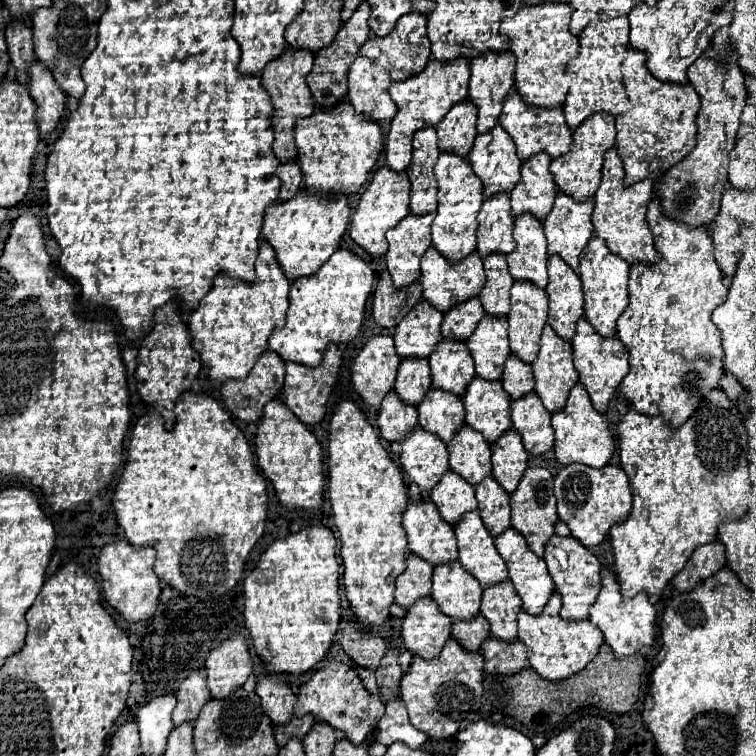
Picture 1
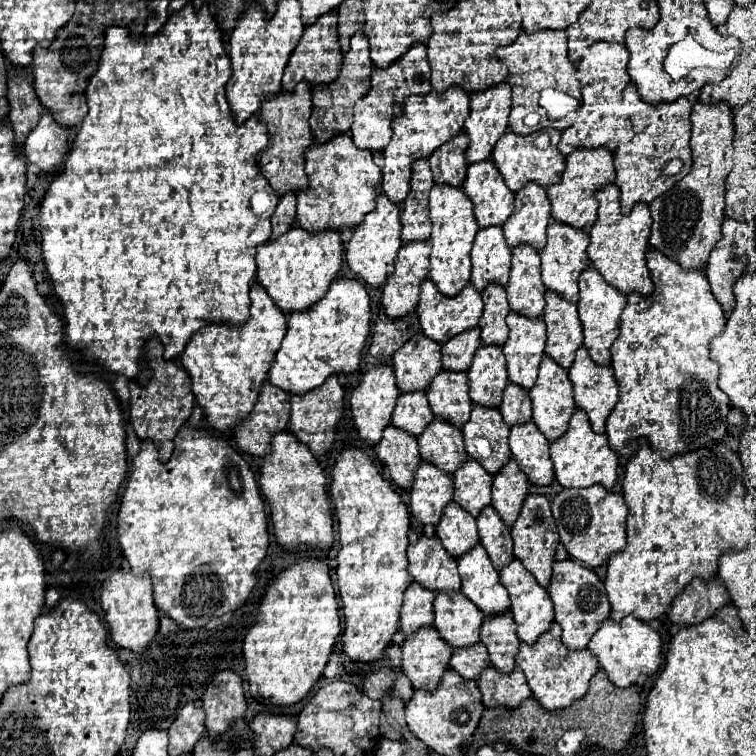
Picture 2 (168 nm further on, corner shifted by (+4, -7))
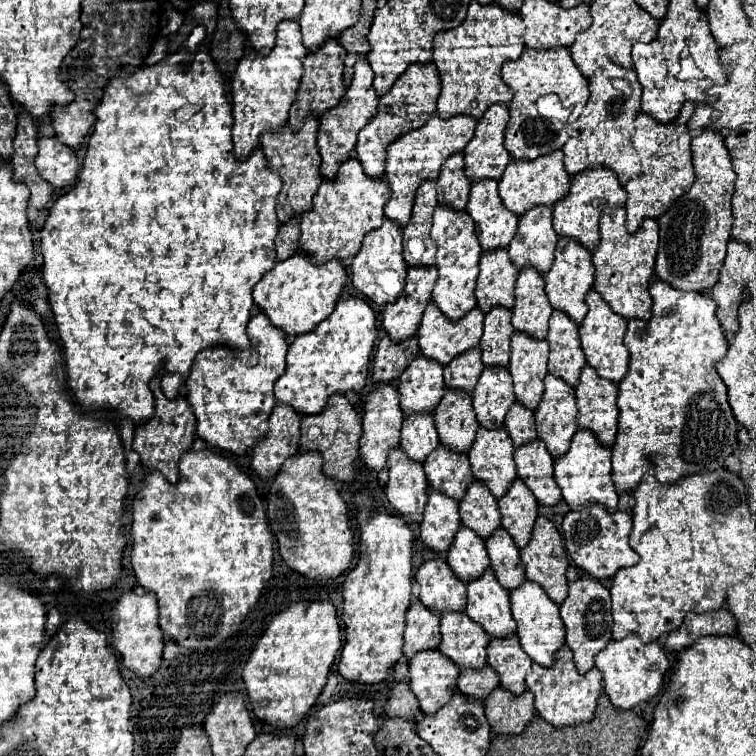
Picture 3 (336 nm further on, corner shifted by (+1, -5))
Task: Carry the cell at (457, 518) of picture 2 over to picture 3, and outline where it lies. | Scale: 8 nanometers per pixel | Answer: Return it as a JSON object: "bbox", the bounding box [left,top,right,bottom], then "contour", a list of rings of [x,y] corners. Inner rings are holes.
{"bbox":[447,527,489,583],"contour":[[[461,527],[447,553],[447,563],[455,577],[461,577],[465,583],[481,577],[481,573],[485,573],[489,567],[485,541],[479,539],[471,529]]]}

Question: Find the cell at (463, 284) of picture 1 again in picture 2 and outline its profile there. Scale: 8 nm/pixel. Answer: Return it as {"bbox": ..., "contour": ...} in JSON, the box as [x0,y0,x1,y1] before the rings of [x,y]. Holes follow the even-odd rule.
{"bbox":[416,279,482,343],"contour":[[[424,279],[424,283],[420,283],[420,301],[416,305],[416,313],[420,319],[420,327],[424,331],[424,335],[428,335],[430,339],[438,341],[438,343],[446,343],[450,337],[476,327],[478,319],[482,315],[482,297],[480,293],[476,293],[476,287],[472,287],[472,283],[468,283],[458,295],[454,297],[446,297],[438,291],[436,283],[432,283],[430,279]]]}

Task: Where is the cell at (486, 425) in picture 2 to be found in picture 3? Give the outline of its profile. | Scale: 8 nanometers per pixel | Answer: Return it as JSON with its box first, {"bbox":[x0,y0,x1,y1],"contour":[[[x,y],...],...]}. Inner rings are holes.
{"bbox":[469,427,517,499],"contour":[[[479,427],[475,443],[469,451],[469,463],[473,477],[487,485],[487,489],[499,499],[511,487],[517,477],[513,461],[513,443],[505,429],[483,429]]]}

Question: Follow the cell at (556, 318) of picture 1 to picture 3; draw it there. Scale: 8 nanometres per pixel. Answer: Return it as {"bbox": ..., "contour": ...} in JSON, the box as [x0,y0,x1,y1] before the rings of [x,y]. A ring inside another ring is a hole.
{"bbox":[547,311,585,387],"contour":[[[553,311],[549,319],[547,341],[551,347],[549,373],[563,381],[569,381],[569,385],[575,387],[579,383],[581,369],[585,367],[585,355],[581,351],[577,325],[561,311]]]}

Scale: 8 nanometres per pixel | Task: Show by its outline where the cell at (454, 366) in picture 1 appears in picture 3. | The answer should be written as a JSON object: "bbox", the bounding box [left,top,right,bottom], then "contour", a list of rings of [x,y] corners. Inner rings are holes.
{"bbox":[435,389,479,453],"contour":[[[447,389],[445,397],[435,409],[435,427],[439,439],[447,449],[455,449],[457,453],[467,453],[475,441],[475,433],[479,429],[471,395],[465,391]]]}

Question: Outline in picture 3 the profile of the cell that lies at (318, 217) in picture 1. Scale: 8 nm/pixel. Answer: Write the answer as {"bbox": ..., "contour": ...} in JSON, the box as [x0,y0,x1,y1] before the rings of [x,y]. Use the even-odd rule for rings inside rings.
{"bbox":[253,253,347,337],"contour":[[[295,253],[285,261],[277,261],[277,265],[263,275],[253,289],[253,299],[277,329],[281,329],[285,335],[297,337],[309,333],[333,313],[345,283],[347,273],[337,259],[331,259],[325,265],[313,265],[305,253]]]}

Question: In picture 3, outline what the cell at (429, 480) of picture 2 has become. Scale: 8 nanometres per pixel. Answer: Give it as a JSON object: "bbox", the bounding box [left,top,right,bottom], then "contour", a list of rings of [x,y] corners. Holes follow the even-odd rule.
{"bbox":[421,489,461,553],"contour":[[[429,489],[429,501],[421,523],[423,543],[431,551],[447,553],[459,527],[461,519],[459,519],[459,505],[455,503],[455,499]]]}

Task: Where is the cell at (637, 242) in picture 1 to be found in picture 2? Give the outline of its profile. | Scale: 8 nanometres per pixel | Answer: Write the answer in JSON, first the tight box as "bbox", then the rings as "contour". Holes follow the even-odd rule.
{"bbox":[588,183,654,295],"contour":[[[606,183],[598,193],[596,199],[600,203],[598,219],[590,227],[590,247],[588,257],[592,265],[602,273],[602,277],[614,285],[616,289],[624,291],[628,295],[630,291],[636,291],[640,295],[650,295],[654,285],[650,281],[650,271],[646,267],[644,253],[648,249],[648,237],[650,237],[650,211],[646,203],[636,203],[630,211],[630,215],[622,215],[620,211],[620,189],[614,183]]]}

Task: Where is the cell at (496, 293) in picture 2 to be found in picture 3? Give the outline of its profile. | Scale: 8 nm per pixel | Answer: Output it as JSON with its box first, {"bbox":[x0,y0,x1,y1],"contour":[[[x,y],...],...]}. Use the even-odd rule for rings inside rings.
{"bbox":[481,307,513,365],"contour":[[[493,307],[491,313],[485,315],[485,333],[481,337],[481,357],[483,365],[503,365],[509,361],[509,341],[513,335],[511,311],[505,307]]]}

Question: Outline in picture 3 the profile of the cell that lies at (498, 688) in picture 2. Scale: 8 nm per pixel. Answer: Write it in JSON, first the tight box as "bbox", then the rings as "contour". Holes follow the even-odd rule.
{"bbox":[485,687,535,735],"contour":[[[497,687],[485,699],[485,715],[497,735],[519,735],[535,717],[533,693],[525,691],[521,697],[513,697],[509,691]]]}

